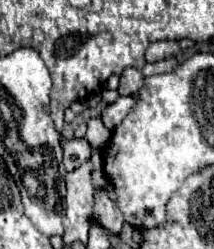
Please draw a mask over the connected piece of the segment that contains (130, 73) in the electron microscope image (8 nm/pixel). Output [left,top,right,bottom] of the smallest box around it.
[118,67,144,95]

